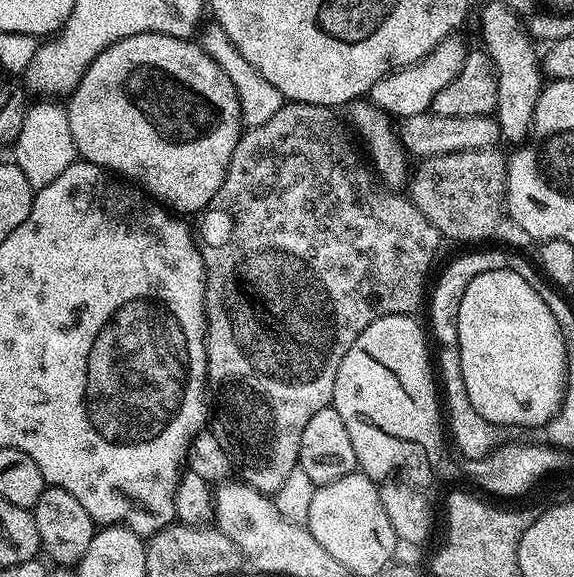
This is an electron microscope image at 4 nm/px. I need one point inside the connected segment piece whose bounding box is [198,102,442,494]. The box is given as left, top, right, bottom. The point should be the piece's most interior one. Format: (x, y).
(303, 246)

